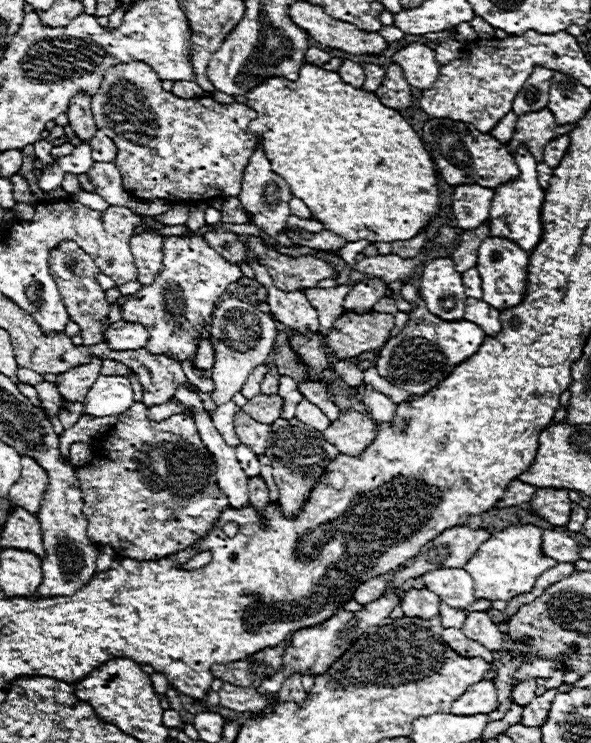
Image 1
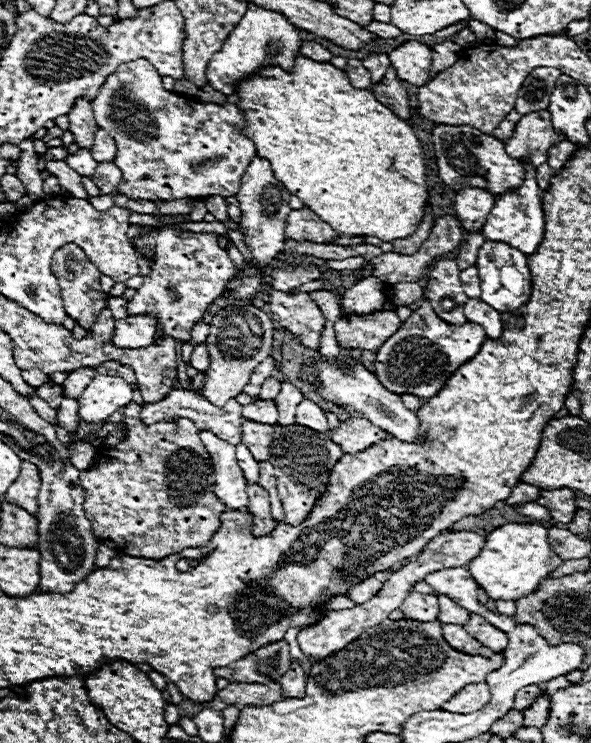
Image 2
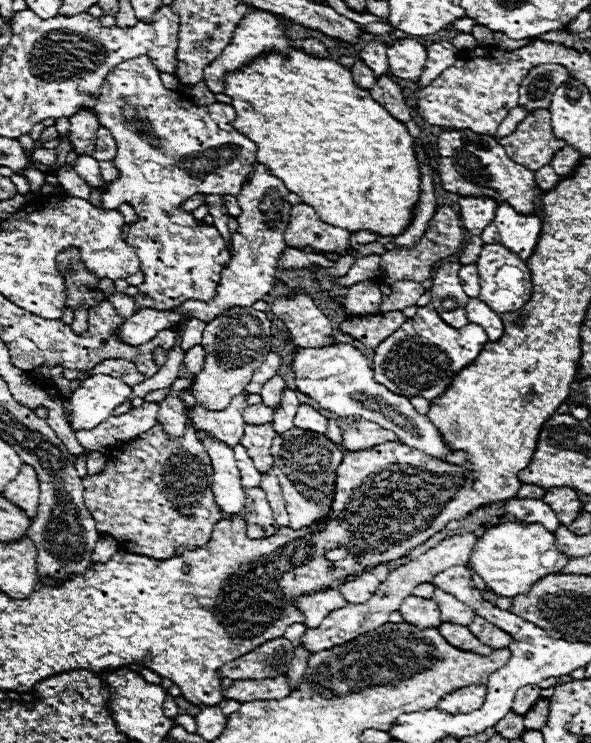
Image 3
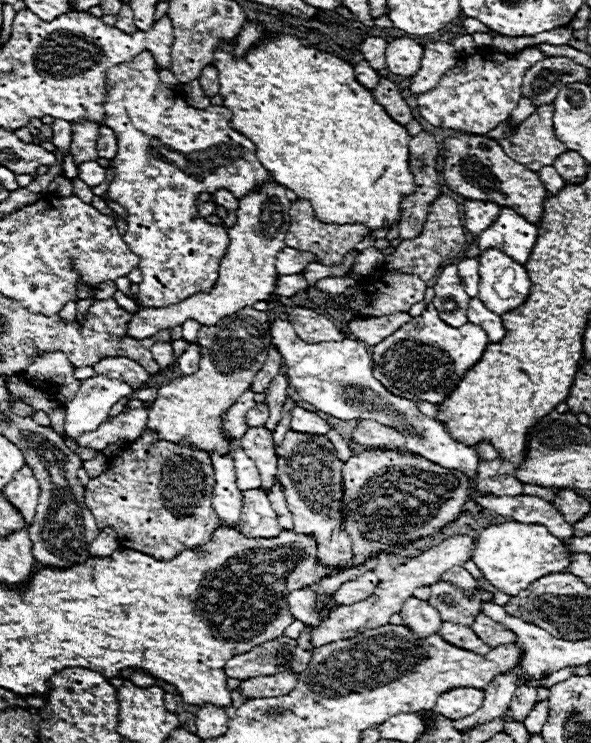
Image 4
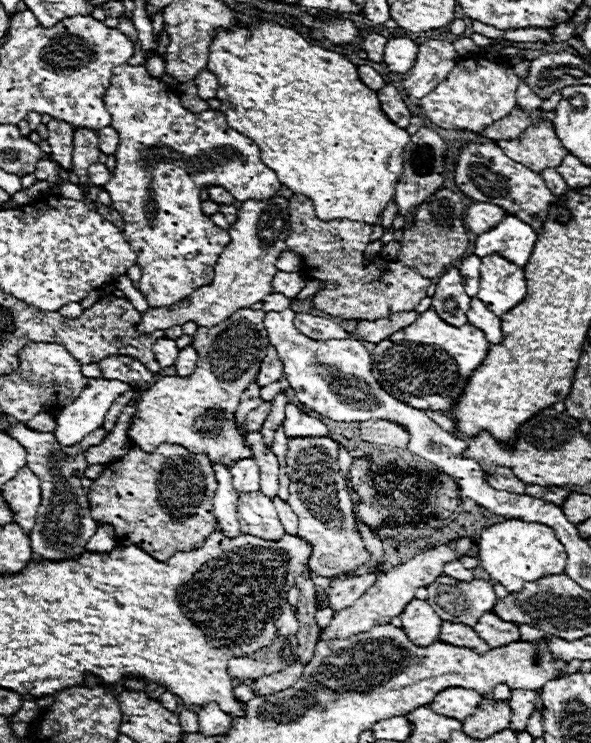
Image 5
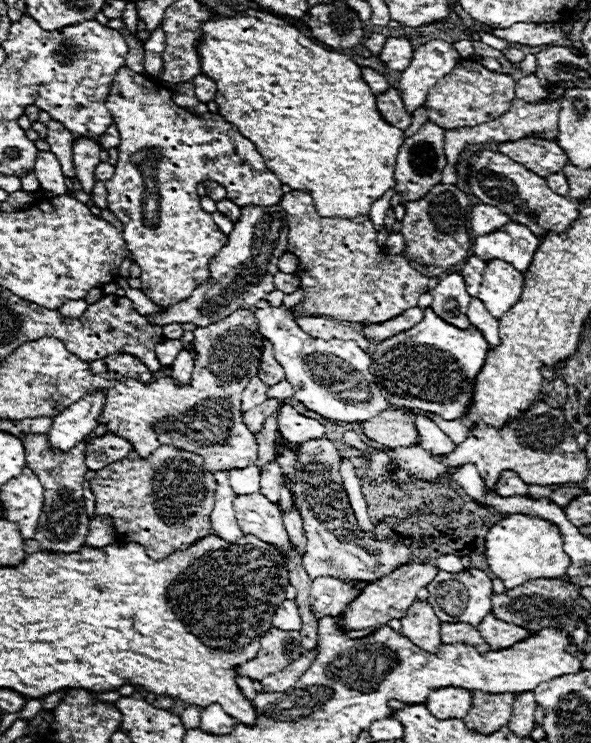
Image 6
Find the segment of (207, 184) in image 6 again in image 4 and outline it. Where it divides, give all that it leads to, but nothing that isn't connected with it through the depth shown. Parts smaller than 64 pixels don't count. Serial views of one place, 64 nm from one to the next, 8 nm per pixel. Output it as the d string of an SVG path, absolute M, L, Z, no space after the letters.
M216 190L216 192L212 194L212 200L214 200L216 204L224 206L226 210L236 210L236 208L238 208L238 200L236 200L234 194L228 192L228 190Z

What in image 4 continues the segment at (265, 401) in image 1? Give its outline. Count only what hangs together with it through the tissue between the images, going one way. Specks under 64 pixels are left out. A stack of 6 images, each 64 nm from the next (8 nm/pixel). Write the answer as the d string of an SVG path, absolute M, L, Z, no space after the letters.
M262 402L262 404L256 404L248 414L246 414L246 424L250 428L260 428L264 426L264 422L268 420L268 406Z

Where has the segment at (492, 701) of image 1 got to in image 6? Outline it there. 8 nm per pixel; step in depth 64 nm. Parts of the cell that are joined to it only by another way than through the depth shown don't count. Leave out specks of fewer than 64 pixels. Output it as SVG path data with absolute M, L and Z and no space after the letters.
M436 688L428 694L424 706L438 716L438 720L448 720L448 718L464 718L470 710L472 698L470 692L464 688Z

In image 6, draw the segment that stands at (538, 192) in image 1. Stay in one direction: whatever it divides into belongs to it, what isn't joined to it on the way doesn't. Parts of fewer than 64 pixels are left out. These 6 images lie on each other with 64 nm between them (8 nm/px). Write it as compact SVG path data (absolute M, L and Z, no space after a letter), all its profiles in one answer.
M510 222L498 232L478 236L474 240L474 254L482 262L490 262L490 260L508 262L524 274L530 268L538 246L540 240L526 226L518 222Z

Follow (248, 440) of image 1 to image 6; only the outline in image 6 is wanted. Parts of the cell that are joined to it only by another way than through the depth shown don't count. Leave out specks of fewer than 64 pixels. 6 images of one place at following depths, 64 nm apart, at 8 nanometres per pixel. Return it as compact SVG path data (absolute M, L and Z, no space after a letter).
M272 460L272 462L262 470L260 492L262 492L270 502L276 502L276 504L278 504L278 500L280 500L280 488L282 488L280 466Z

